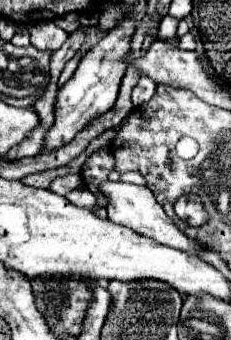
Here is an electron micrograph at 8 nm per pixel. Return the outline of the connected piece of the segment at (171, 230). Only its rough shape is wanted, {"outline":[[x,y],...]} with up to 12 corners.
{"outline":[[100,183],[112,223],[188,253],[188,239],[148,187]]}

